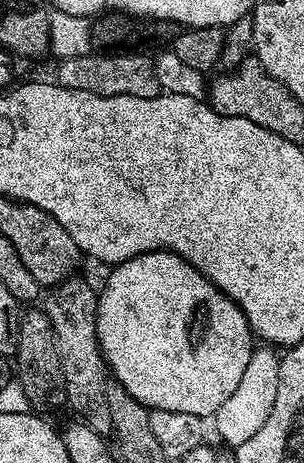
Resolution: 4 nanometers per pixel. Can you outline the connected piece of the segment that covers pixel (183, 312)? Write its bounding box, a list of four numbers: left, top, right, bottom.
[96,249,256,419]

